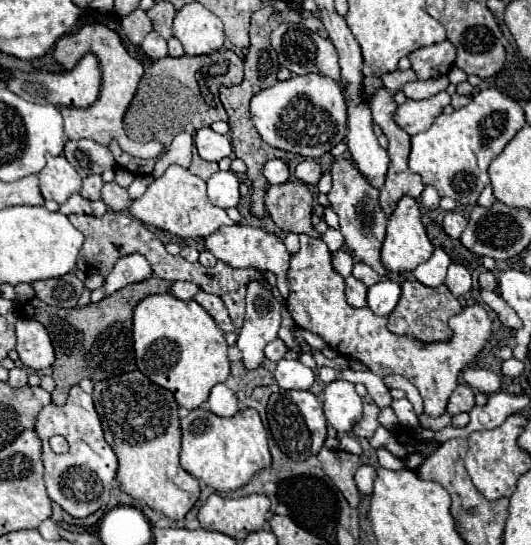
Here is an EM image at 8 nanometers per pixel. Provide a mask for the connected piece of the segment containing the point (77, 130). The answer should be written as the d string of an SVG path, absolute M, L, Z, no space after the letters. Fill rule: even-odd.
M94 23L94 25L84 25L78 33L72 35L62 35L58 39L58 43L54 45L54 59L64 67L70 69L70 57L72 53L78 53L74 57L84 57L86 53L94 53L100 61L100 69L102 69L102 93L98 97L98 101L88 107L88 109L60 109L62 117L64 117L64 135L66 139L92 139L98 141L102 145L108 145L110 139L116 139L120 149L126 151L132 157L140 157L140 159L156 159L162 151L164 145L158 141L150 141L150 143L136 143L132 139L126 137L124 127L122 127L122 117L136 93L136 87L140 83L140 77L144 73L142 63L134 57L128 55L128 51L124 49L118 33L114 33L112 29L108 29L106 25Z

